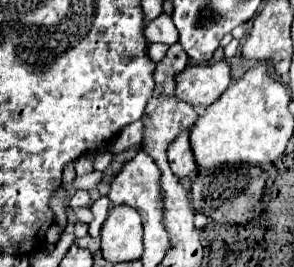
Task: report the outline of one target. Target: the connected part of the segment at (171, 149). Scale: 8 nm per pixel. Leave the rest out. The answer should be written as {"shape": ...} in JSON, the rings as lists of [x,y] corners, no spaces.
{"shape":[[[188,132],[180,134],[170,146],[168,146],[168,162],[170,168],[174,172],[174,176],[178,176],[180,180],[190,176],[192,172],[196,172],[196,162],[188,144]]]}

